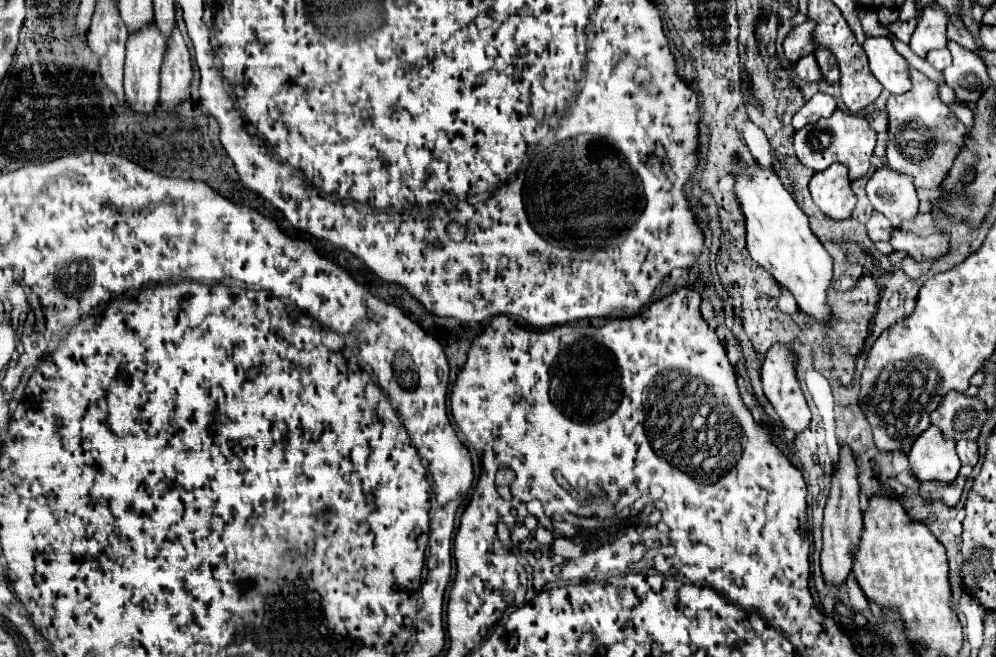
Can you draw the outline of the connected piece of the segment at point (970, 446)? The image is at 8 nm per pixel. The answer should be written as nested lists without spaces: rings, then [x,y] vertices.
[[[961,440],[961,442],[957,442],[957,454],[959,454],[963,464],[975,466],[977,460],[979,460],[979,446],[977,446],[977,442]]]

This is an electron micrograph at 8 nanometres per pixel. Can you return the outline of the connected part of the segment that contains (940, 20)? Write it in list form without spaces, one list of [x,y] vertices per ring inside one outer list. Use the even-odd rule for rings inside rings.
[[[933,4],[929,8],[925,8],[925,12],[921,12],[921,18],[919,18],[919,24],[911,36],[911,50],[915,54],[919,54],[921,58],[927,56],[929,50],[933,48],[943,48],[947,44],[947,38],[945,38],[945,32],[947,32],[947,12]]]

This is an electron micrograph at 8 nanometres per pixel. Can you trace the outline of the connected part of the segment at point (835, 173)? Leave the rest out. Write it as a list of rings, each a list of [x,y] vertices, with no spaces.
[[[831,164],[825,172],[815,172],[809,190],[819,210],[833,220],[849,218],[857,204],[857,196],[851,190],[849,170],[843,164]]]

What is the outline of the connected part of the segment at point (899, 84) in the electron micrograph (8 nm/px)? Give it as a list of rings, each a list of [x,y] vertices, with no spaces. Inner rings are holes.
[[[865,38],[865,54],[869,58],[871,74],[891,94],[905,94],[911,88],[907,60],[895,52],[889,38]]]

